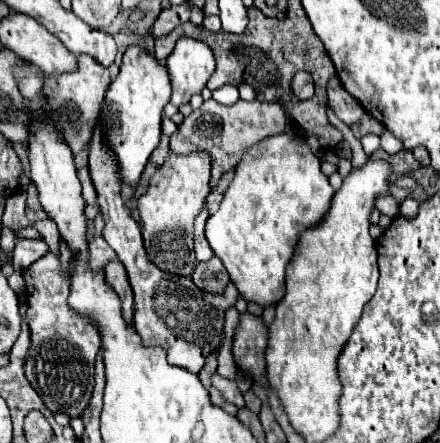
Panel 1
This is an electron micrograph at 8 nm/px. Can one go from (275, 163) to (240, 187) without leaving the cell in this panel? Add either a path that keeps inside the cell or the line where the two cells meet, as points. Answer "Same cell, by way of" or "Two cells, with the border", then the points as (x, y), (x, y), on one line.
Same cell, by way of (243, 173)

